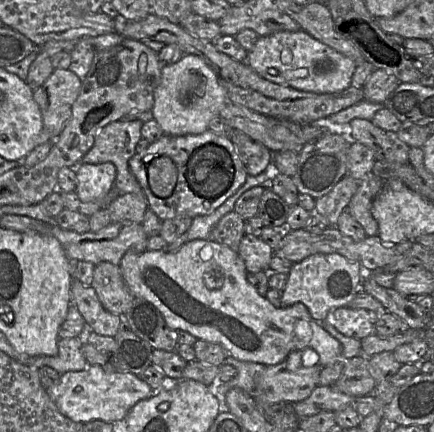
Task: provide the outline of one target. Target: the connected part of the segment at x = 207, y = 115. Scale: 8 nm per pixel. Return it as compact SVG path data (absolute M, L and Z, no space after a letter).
M185 54L176 63L163 67L154 92L152 119L167 135L201 134L208 130L210 122L218 118L221 109L228 103L226 90L214 70L200 57Z

